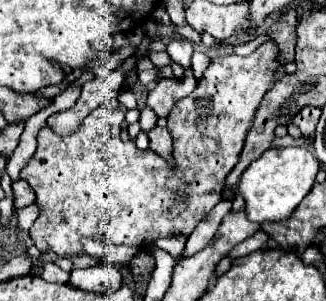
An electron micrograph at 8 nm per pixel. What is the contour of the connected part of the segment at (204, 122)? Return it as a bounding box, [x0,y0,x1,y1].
[22,42,280,256]

